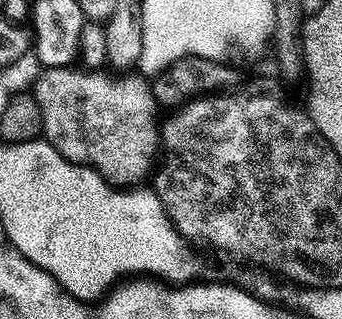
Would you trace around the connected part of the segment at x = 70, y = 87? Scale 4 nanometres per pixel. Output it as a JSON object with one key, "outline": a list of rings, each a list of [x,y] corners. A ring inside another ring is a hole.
{"outline":[[[71,66],[47,68],[33,83],[33,93],[41,108],[42,137],[51,143],[53,149],[61,152],[61,156],[78,166],[95,170],[116,188],[131,188],[142,183],[139,181],[156,169],[161,154],[161,118],[155,115],[157,103],[154,89],[146,77],[134,78],[131,72],[120,73],[123,75],[118,78],[115,74],[103,74],[107,72],[99,68],[75,69]]]}

